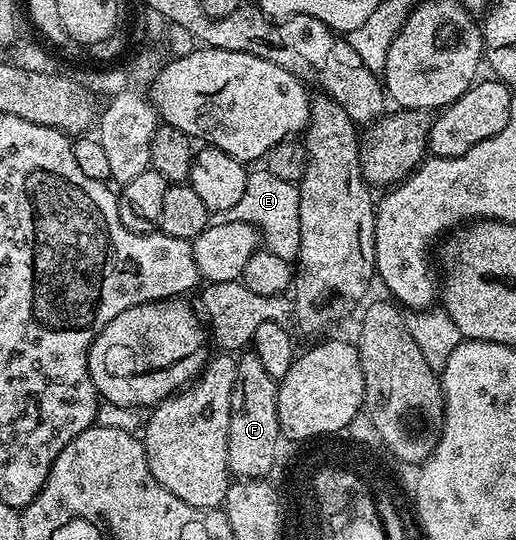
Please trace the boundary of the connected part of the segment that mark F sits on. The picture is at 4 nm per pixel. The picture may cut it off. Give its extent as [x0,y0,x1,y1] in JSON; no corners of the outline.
[228,351,282,479]

